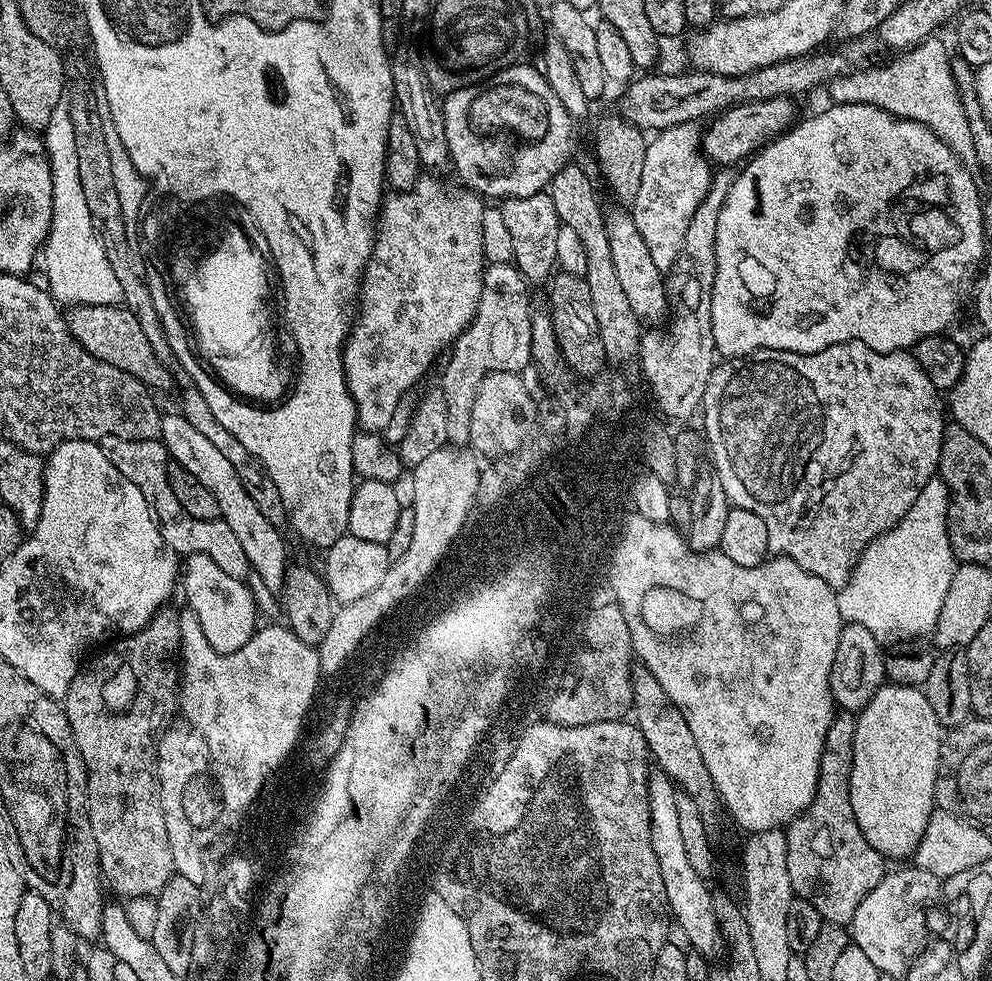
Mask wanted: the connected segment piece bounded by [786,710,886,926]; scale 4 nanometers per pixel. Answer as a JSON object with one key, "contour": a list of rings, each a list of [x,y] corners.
{"contour":[[[843,710],[837,711],[832,717],[830,730],[826,730],[826,742],[822,746],[822,758],[818,762],[816,796],[808,809],[801,812],[786,828],[790,880],[795,895],[810,902],[810,906],[818,910],[825,922],[841,926],[851,925],[854,910],[858,910],[858,906],[862,906],[862,898],[866,898],[866,894],[870,894],[870,890],[874,890],[874,886],[882,882],[886,871],[885,857],[881,856],[878,850],[874,850],[870,842],[866,842],[854,818],[854,806],[850,806],[850,770],[854,766],[856,717],[857,713]]]}

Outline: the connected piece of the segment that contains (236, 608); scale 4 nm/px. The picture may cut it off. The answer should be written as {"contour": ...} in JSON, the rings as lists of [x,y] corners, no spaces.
{"contour":[[[193,554],[183,557],[182,592],[183,588],[184,596],[188,599],[185,600],[186,606],[190,610],[194,610],[194,614],[198,614],[202,634],[206,634],[206,642],[210,642],[210,646],[214,646],[214,650],[218,650],[222,654],[230,654],[234,650],[240,650],[255,635],[258,615],[249,585],[244,580],[230,578],[230,574],[225,574],[215,562],[210,562],[210,558],[206,558],[206,554]]]}

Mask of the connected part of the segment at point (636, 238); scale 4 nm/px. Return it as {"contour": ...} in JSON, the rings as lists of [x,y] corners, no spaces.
{"contour":[[[612,206],[604,212],[606,235],[610,242],[611,261],[614,262],[615,273],[619,284],[623,287],[631,309],[644,326],[660,326],[668,316],[668,289],[665,273],[654,266],[654,258],[650,255],[650,246],[642,242],[642,234],[638,234],[638,226],[634,226],[631,211],[620,206]]]}

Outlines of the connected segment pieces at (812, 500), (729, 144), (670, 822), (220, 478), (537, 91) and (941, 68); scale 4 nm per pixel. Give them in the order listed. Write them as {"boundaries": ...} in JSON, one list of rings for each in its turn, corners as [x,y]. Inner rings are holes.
{"boundaries":[[[[861,340],[835,344],[814,354],[762,350],[751,352],[749,356],[728,358],[717,363],[710,374],[702,405],[704,436],[708,439],[709,450],[712,451],[711,467],[722,482],[722,490],[726,490],[729,505],[742,510],[752,510],[754,514],[758,514],[758,518],[762,518],[762,522],[766,522],[769,553],[787,556],[788,559],[798,562],[802,570],[822,578],[822,582],[839,590],[851,578],[856,563],[860,561],[861,552],[892,525],[900,522],[910,510],[910,506],[914,506],[918,494],[922,494],[926,482],[930,482],[937,475],[946,427],[946,408],[940,396],[941,393],[934,386],[932,377],[916,361],[915,355],[904,350],[879,352],[864,345]]],[[[779,96],[757,104],[735,104],[733,108],[725,108],[711,121],[712,129],[709,132],[707,129],[703,133],[702,151],[704,155],[716,166],[736,163],[739,165],[747,161],[755,156],[764,145],[771,144],[797,123],[796,104],[797,101],[793,97]]],[[[660,770],[653,771],[648,777],[648,797],[650,798],[650,834],[654,846],[654,858],[658,858],[658,870],[662,870],[662,886],[666,886],[668,911],[671,919],[680,927],[682,935],[688,939],[687,947],[712,956],[725,947],[720,923],[716,917],[714,892],[708,889],[709,881],[699,876],[690,866],[682,843],[680,823],[678,823],[678,788],[671,777]]],[[[165,411],[161,415],[160,440],[174,463],[182,466],[182,470],[194,474],[194,478],[198,478],[198,482],[202,482],[202,486],[206,486],[206,490],[214,494],[214,499],[218,501],[220,519],[237,535],[253,575],[262,578],[268,590],[279,593],[288,567],[283,533],[263,517],[262,510],[243,489],[238,474],[234,474],[234,466],[230,466],[230,461],[218,451],[218,446],[214,446],[214,442],[207,440],[200,431],[194,430],[194,426],[190,426],[190,422],[186,422],[186,418],[179,411]]],[[[524,63],[511,64],[487,80],[470,88],[460,88],[442,100],[451,167],[456,167],[465,189],[484,198],[526,198],[535,192],[543,192],[554,176],[573,159],[572,151],[576,148],[576,140],[572,137],[574,121],[570,114],[566,114],[566,106],[558,102],[554,90],[550,90],[543,71]]],[[[929,38],[907,52],[893,55],[885,68],[865,66],[858,72],[838,77],[830,85],[831,99],[842,104],[873,104],[891,116],[918,122],[942,138],[959,160],[968,162],[974,156],[970,122],[952,78],[953,57],[948,56],[947,46],[936,39],[940,38]]]]}

